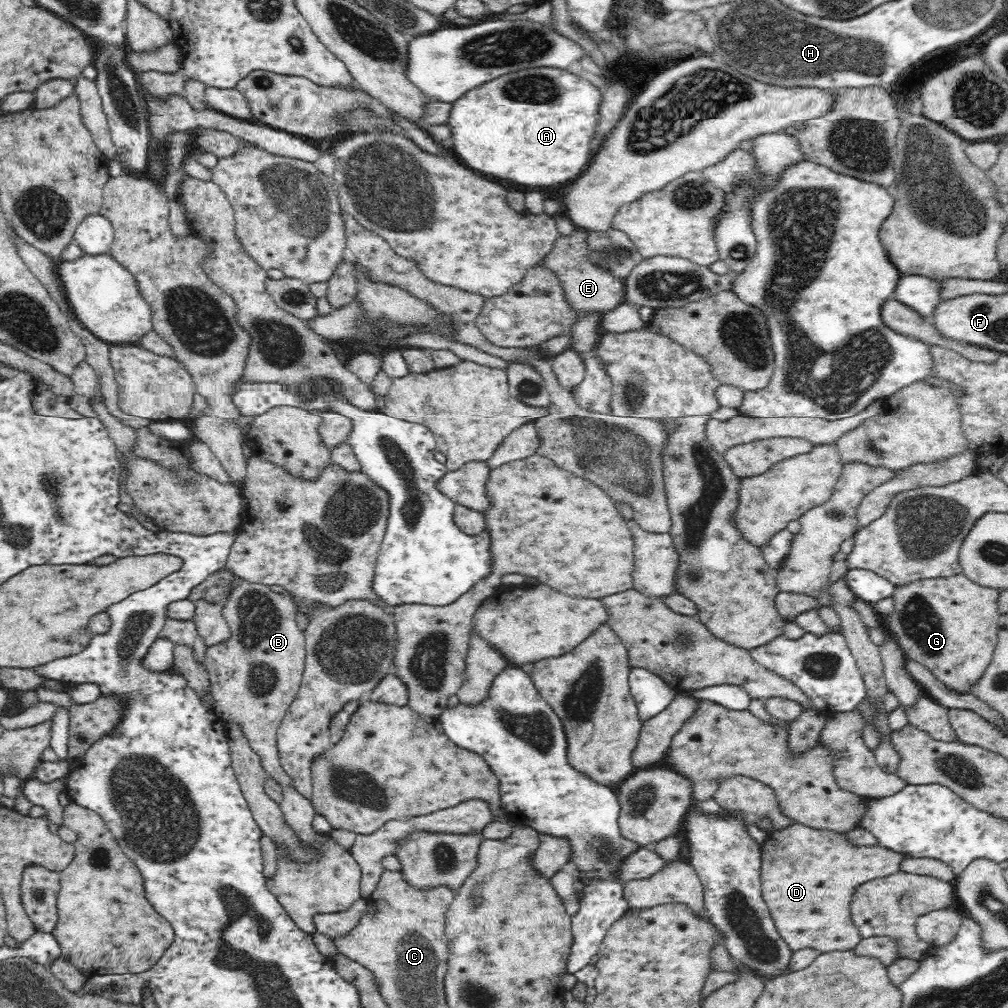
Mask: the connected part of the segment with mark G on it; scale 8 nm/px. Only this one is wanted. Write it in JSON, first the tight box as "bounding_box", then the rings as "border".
{"bounding_box":[884,572,1001,692],"border":[[[963,572],[946,578],[918,579],[896,586],[894,610],[884,616],[884,622],[907,659],[920,662],[955,692],[969,692],[995,651],[1001,615],[998,596],[1000,589],[980,586]]]}

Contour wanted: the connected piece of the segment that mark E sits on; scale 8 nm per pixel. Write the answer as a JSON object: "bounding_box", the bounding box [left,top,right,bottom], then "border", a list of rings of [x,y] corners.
{"bounding_box":[542,226,626,316],"border":[[[576,226],[571,235],[559,235],[542,263],[548,270],[557,274],[566,302],[577,316],[592,312],[603,316],[606,312],[612,312],[616,306],[625,303],[626,283],[622,277],[612,275],[608,269],[592,260],[592,249],[588,247],[586,238],[588,231]]]}

